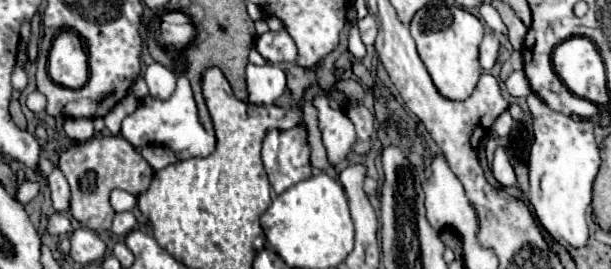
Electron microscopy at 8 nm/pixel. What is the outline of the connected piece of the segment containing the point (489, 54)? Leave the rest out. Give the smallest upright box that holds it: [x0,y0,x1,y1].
[479,34,499,72]

